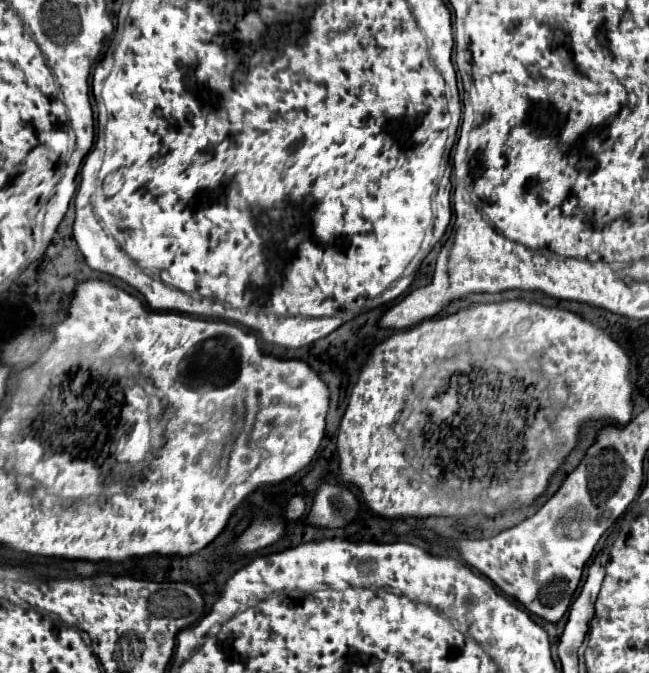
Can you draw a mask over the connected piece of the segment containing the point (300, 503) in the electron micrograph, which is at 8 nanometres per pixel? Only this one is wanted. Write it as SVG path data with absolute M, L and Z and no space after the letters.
M294 496L288 502L288 510L286 510L286 518L288 520L298 520L304 514L304 500L300 496Z

